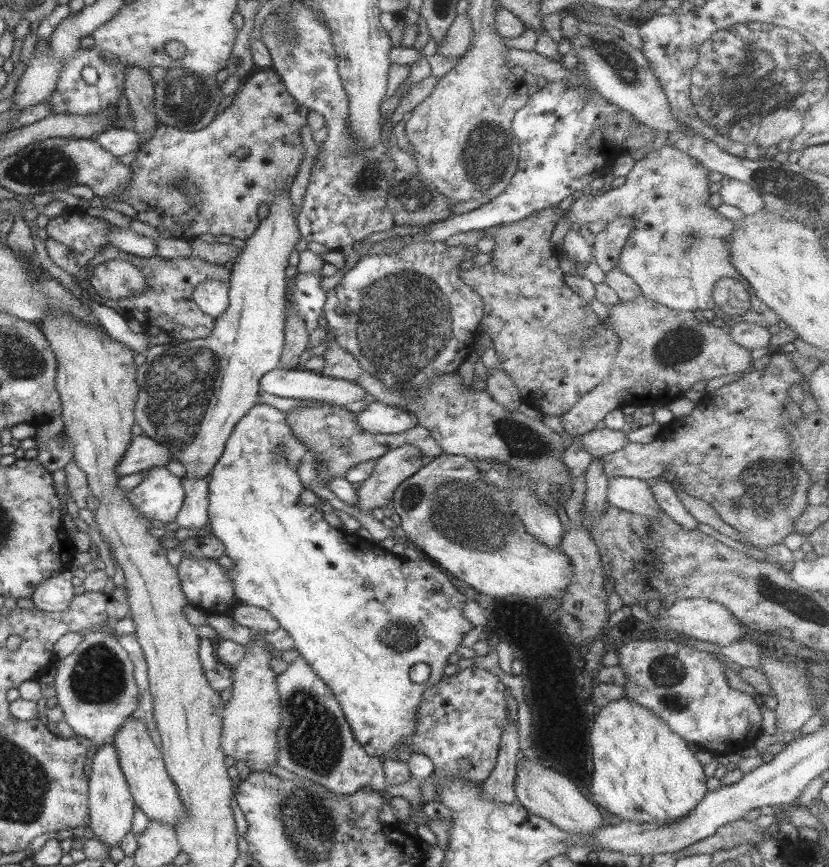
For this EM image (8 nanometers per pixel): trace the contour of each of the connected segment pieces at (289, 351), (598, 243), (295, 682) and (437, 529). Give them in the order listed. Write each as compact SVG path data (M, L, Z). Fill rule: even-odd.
M288 314L288 318L285 318L285 344L277 367L280 369L297 368L309 337L306 323L300 322L296 314Z
M615 218L591 240L593 256L606 274L617 267L621 250L633 229L635 218Z
M298 655L284 672L275 676L275 683L281 708L280 724L276 729L278 740L276 742L278 745L276 761L278 761L278 766L297 777L304 777L324 786L334 796L355 794L367 785L378 792L382 792L386 788L386 774L384 774L382 758L370 757L364 751L364 747L356 742L356 737L333 690L316 674L316 671L302 655Z
M442 453L399 484L392 499L393 512L400 516L402 530L409 542L428 558L438 562L442 569L446 568L458 580L482 594L522 600L559 598L560 603L572 582L575 572L568 556L540 544L513 511L509 492L487 483L477 464L466 457Z

